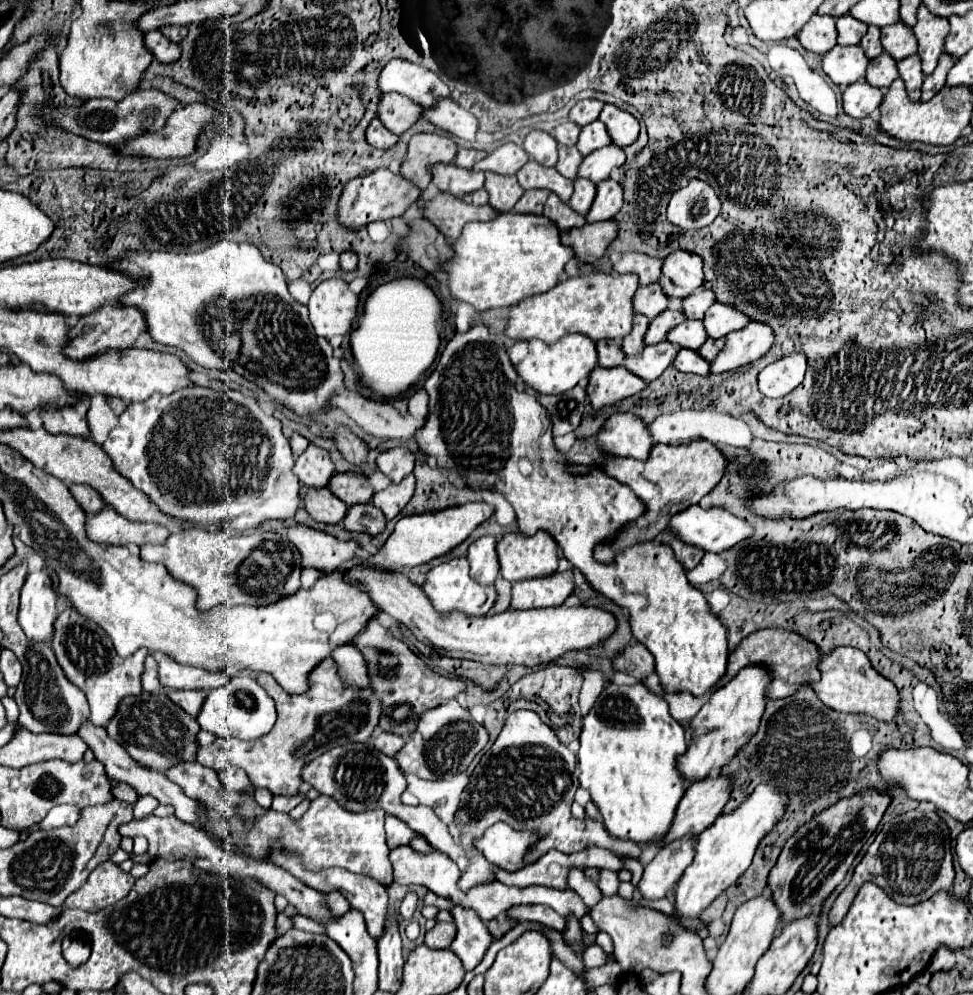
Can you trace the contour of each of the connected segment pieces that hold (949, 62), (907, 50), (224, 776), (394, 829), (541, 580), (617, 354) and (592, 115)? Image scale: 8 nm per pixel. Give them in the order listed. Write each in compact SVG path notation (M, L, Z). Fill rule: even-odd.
M945 53L939 57L939 63L933 71L933 75L925 77L923 81L923 89L921 89L921 101L929 101L933 95L937 95L937 91L941 91L941 87L945 85L945 77L949 73L949 69L953 67L953 59L947 57Z
M901 21L881 29L881 45L883 51L889 53L895 61L917 53L917 39L913 37L913 31L907 25L901 25Z
M231 767L231 769L225 769L225 771L221 771L221 781L223 781L223 785L225 785L225 789L227 791L231 791L231 793L245 793L247 791L247 775L245 775L245 771L243 769L235 769L235 767Z
M391 815L385 817L385 833L387 833L387 845L389 845L389 849L395 849L399 845L409 845L409 841L417 835L401 819L391 817Z
M553 573L549 577L537 577L513 583L513 599L511 609L543 609L543 607L559 607L573 593L573 573Z
M597 341L599 367L619 367L625 361L625 355L617 341Z
M583 99L583 101L577 101L573 105L573 109L569 111L569 119L573 123L577 123L579 127L585 127L591 121L597 121L601 109L603 109L601 101L597 101L597 99Z

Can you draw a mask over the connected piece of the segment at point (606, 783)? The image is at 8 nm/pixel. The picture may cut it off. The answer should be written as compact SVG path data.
M609 683L589 715L583 719L581 749L579 749L579 783L589 791L591 801L597 805L603 825L611 837L629 839L637 845L661 845L671 829L677 805L685 795L687 781L677 769L677 757L687 749L683 727L669 715L667 703L647 691L641 683L615 685Z

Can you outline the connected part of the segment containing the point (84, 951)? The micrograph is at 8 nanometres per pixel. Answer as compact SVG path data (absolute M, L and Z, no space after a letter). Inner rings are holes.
M67 935L63 939L63 957L71 967L75 967L75 969L81 967L89 959L89 953L91 953L91 947L85 939L71 937L71 935Z

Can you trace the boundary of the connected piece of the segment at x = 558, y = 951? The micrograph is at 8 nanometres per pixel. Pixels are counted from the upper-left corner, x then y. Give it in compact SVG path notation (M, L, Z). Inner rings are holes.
M544 927L544 934L549 939L552 953L567 967L571 968L577 975L583 971L582 958L578 957L569 946L566 946L562 935L548 927Z

